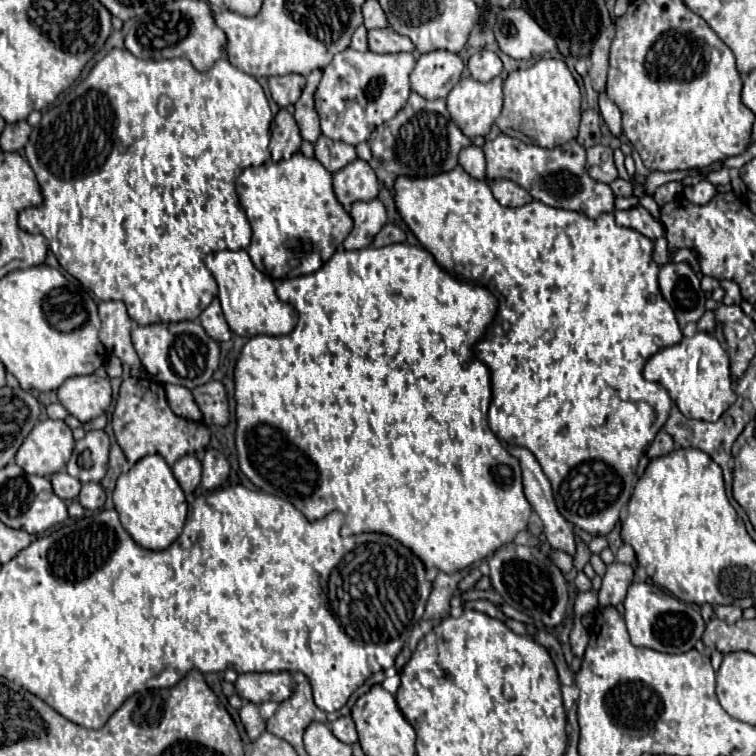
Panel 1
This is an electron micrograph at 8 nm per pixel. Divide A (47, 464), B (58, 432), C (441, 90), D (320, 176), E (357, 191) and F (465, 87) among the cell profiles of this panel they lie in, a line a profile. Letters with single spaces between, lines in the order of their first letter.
A B
C
D
E
F

